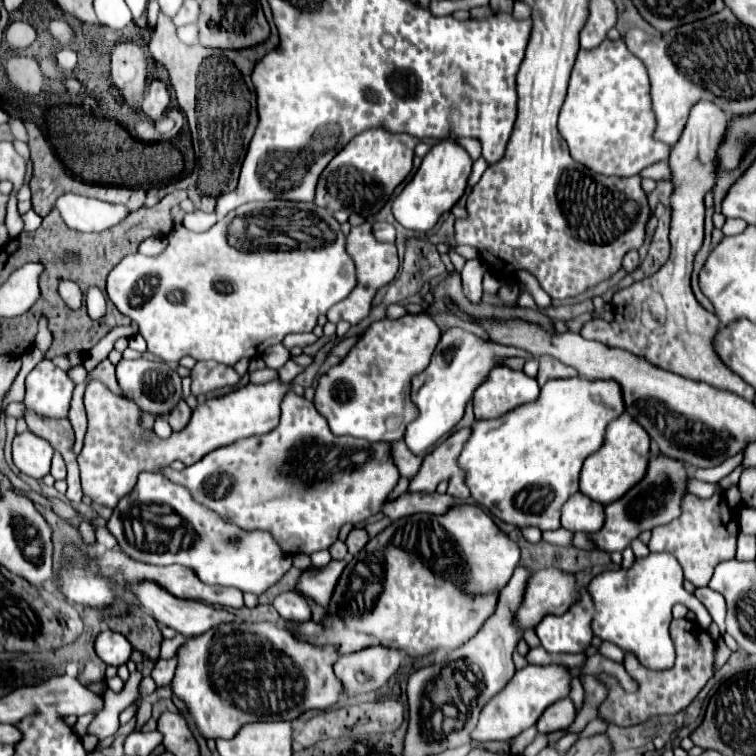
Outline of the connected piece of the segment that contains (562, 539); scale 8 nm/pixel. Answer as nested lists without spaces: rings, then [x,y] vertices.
[[[561,527],[555,531],[542,532],[542,541],[558,546],[566,546],[571,544],[573,535],[573,532]]]

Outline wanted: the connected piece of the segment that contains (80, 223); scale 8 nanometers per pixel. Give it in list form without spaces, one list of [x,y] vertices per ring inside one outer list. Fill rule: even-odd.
[[[79,194],[59,196],[55,208],[61,212],[65,224],[79,232],[103,232],[129,214],[121,204],[107,204]]]

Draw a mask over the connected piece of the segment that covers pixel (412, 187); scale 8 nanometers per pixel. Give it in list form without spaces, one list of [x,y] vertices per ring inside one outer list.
[[[445,138],[441,144],[433,146],[429,154],[423,158],[413,180],[403,188],[403,192],[393,200],[393,216],[395,220],[415,232],[429,232],[441,218],[441,214],[449,212],[457,200],[463,196],[467,188],[467,178],[471,172],[473,160],[469,154],[455,144],[453,138]]]

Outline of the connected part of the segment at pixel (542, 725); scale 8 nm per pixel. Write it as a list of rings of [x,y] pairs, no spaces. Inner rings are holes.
[[[561,698],[559,702],[551,704],[539,718],[537,730],[539,732],[555,732],[569,728],[577,718],[577,708],[571,698]]]

